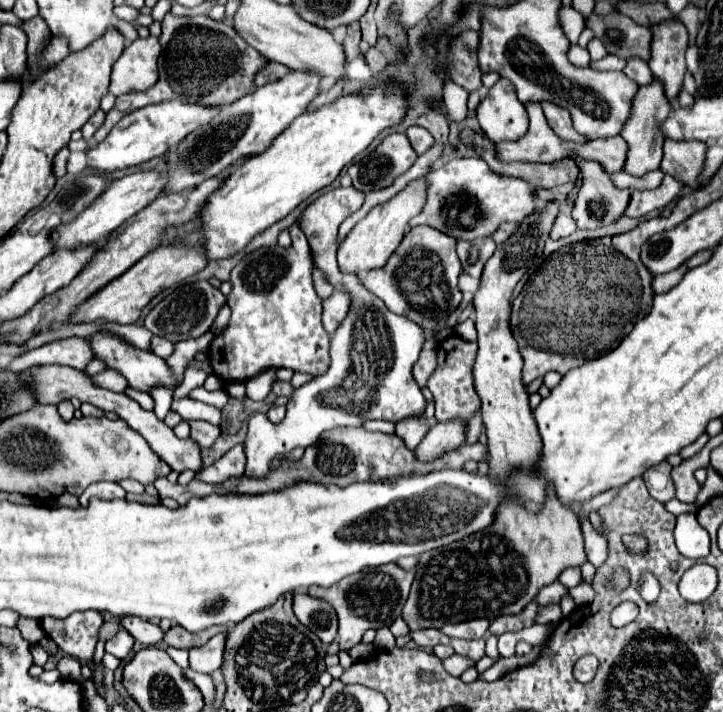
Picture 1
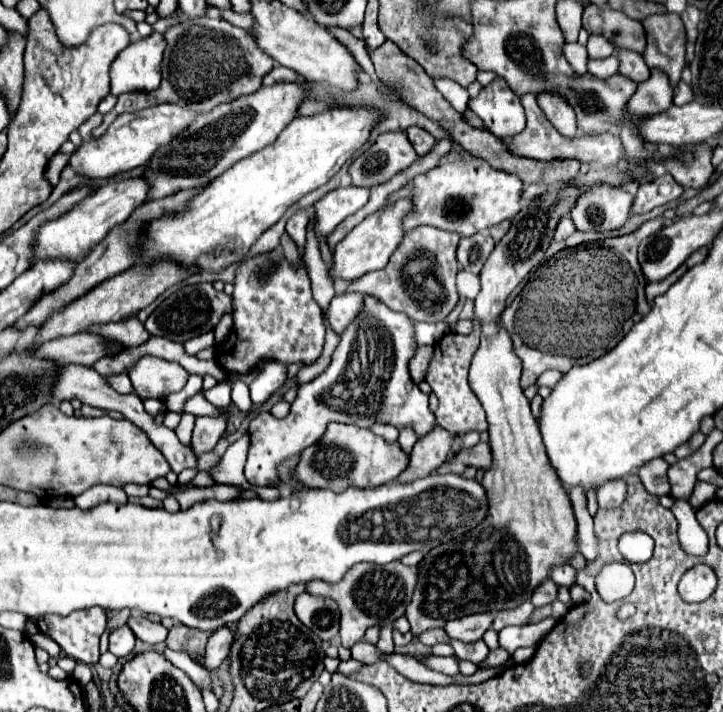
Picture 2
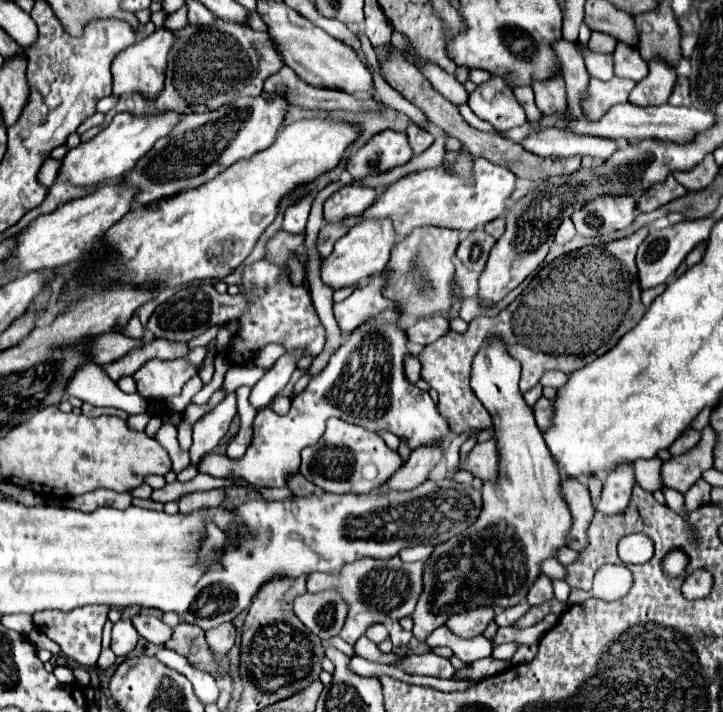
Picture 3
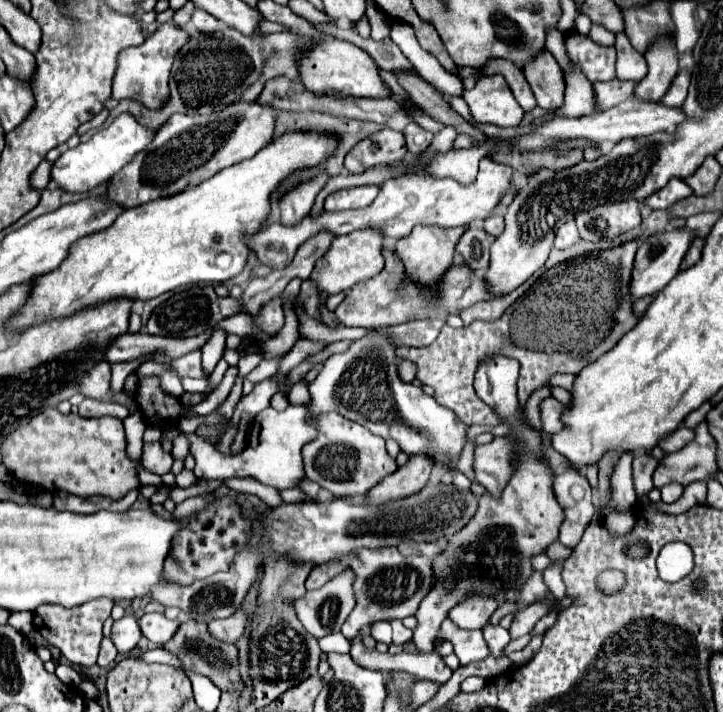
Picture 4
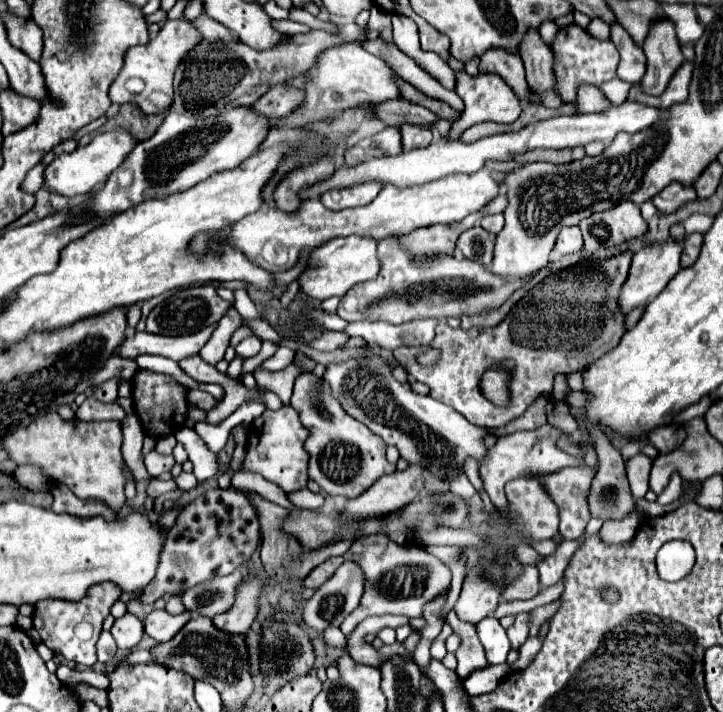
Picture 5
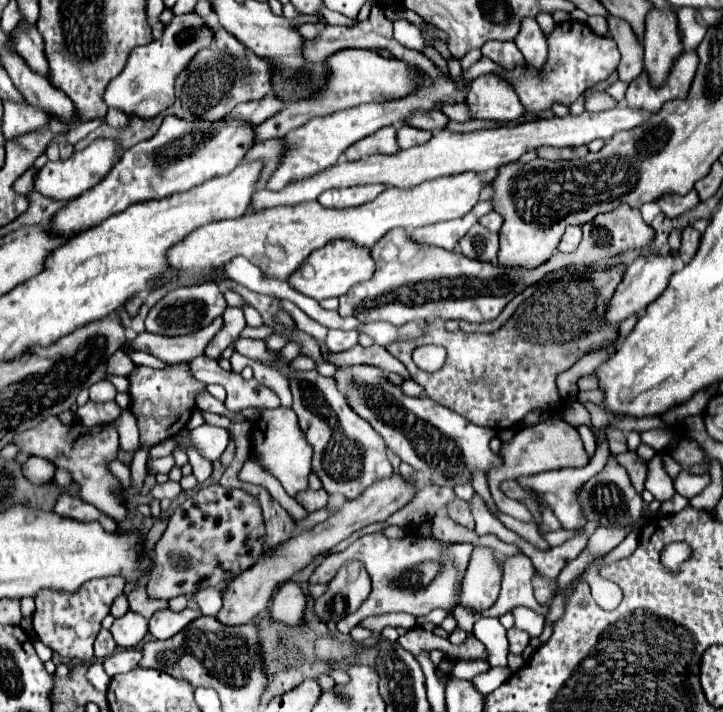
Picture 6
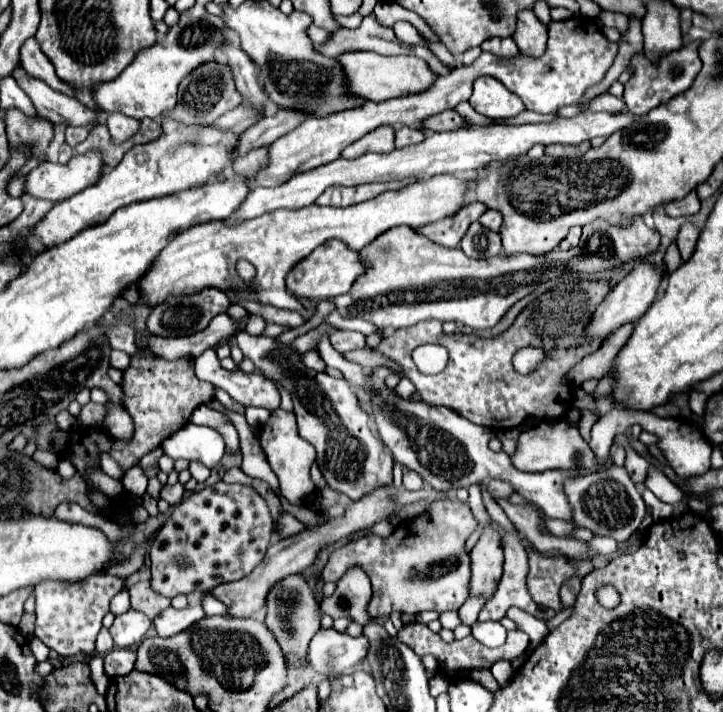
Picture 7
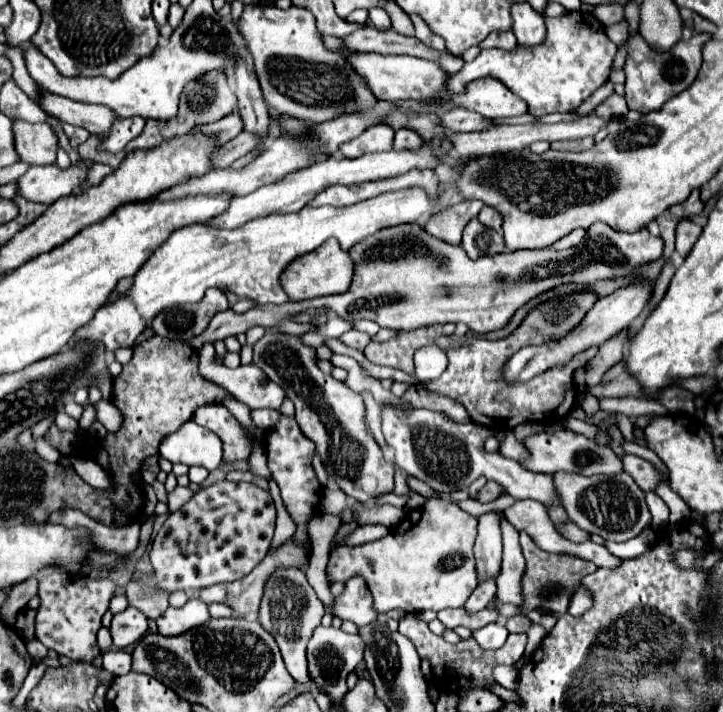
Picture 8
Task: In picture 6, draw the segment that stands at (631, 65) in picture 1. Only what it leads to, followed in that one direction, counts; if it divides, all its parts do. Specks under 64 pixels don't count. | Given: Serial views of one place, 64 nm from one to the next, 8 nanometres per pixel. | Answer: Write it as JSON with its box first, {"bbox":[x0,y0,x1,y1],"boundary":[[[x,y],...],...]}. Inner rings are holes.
{"bbox":[606,16,644,82],"boundary":[[[606,16],[608,28],[612,38],[616,40],[622,60],[618,64],[618,77],[622,82],[632,82],[644,68],[644,58],[642,58],[642,46],[636,42],[636,36],[632,28],[628,28],[626,20],[620,20],[618,16]]]}

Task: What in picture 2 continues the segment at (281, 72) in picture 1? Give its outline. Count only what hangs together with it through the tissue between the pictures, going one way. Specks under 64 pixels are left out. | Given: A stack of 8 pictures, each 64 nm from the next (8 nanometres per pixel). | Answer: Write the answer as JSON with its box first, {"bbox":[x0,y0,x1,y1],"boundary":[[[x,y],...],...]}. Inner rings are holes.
{"bbox":[264,66,304,86],"boundary":[[[276,66],[266,78],[264,78],[264,86],[268,84],[280,84],[280,82],[288,82],[288,80],[304,80],[300,78],[296,72],[292,72],[290,68],[284,68],[284,66]]]}

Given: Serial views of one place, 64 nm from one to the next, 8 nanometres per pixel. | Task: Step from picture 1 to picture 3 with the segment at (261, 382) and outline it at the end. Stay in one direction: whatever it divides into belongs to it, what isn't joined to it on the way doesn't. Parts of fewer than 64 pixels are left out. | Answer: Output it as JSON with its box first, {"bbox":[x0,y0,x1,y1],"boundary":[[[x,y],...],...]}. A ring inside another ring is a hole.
{"bbox":[250,352,304,410],"boundary":[[[288,352],[272,366],[272,370],[252,388],[250,394],[250,406],[254,410],[262,410],[272,402],[272,398],[288,384],[292,372],[296,370],[298,360],[304,356],[304,352]]]}

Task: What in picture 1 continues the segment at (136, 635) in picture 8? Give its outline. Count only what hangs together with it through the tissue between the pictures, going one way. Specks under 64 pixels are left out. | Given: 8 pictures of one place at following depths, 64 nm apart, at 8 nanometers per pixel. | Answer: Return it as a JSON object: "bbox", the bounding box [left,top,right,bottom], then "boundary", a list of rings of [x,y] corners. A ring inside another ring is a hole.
{"bbox":[106,628,134,660],"boundary":[[[120,628],[118,634],[112,636],[112,638],[106,642],[106,652],[114,654],[116,658],[122,660],[122,658],[126,658],[126,656],[130,654],[132,646],[134,646],[134,638],[132,638],[124,628]]]}

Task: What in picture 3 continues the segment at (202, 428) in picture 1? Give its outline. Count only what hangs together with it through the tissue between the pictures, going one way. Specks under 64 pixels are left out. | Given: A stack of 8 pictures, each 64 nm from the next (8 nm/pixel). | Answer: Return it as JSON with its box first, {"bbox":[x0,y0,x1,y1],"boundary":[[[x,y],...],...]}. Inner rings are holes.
{"bbox":[190,392,236,466],"boundary":[[[232,392],[232,396],[226,396],[224,402],[220,402],[212,412],[202,416],[194,424],[194,444],[190,448],[192,466],[200,462],[202,452],[212,452],[218,446],[222,436],[228,432],[228,426],[234,416],[236,416],[236,392]]]}

